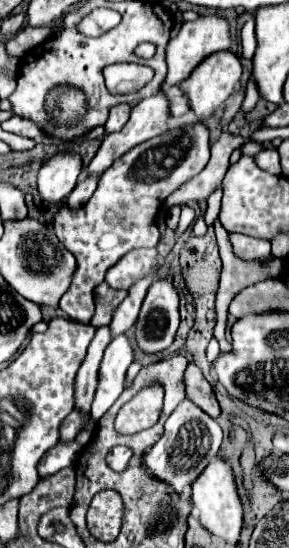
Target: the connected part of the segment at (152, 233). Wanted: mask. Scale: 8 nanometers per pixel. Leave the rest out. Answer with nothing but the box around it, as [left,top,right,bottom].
[53,122,209,324]

